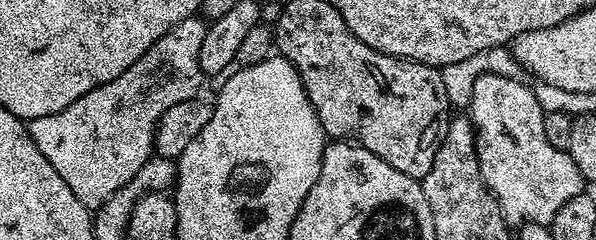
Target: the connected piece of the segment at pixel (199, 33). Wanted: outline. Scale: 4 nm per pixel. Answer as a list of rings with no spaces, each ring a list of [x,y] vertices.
[[[195,16],[180,20],[132,68],[120,72],[116,80],[108,80],[108,84],[100,84],[92,88],[80,100],[72,100],[64,112],[56,112],[52,116],[40,116],[31,118],[28,129],[34,143],[48,164],[60,172],[60,180],[72,188],[76,200],[83,202],[88,208],[97,208],[109,200],[120,188],[124,188],[144,168],[144,164],[155,153],[154,134],[158,131],[158,121],[172,104],[181,104],[189,98],[199,97],[204,81],[204,75],[200,68],[200,44],[204,44],[204,36],[208,22],[205,17]]]

